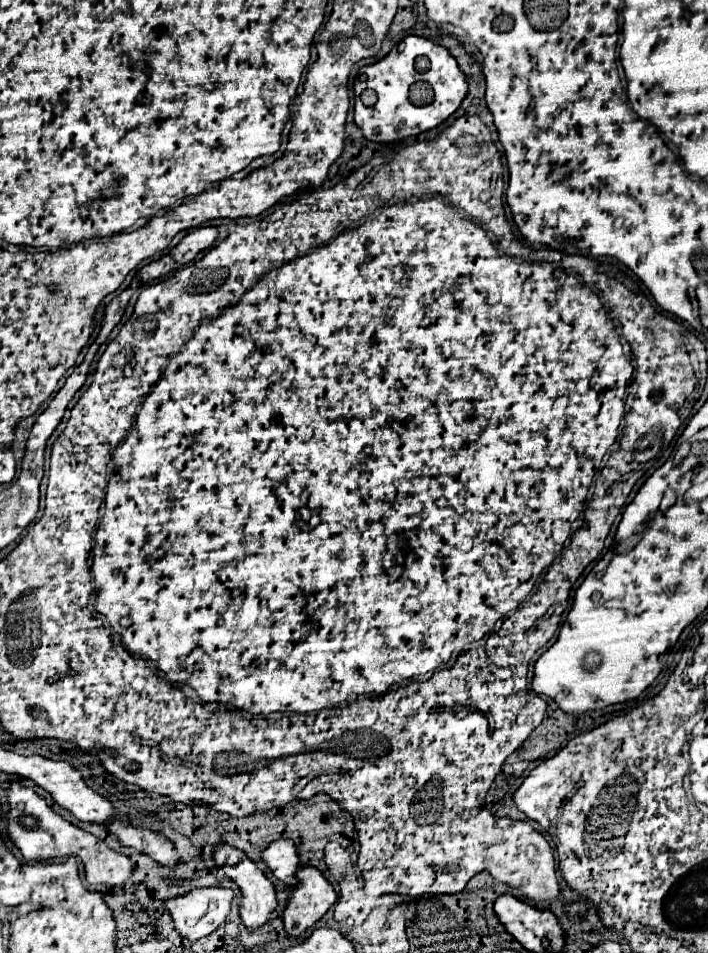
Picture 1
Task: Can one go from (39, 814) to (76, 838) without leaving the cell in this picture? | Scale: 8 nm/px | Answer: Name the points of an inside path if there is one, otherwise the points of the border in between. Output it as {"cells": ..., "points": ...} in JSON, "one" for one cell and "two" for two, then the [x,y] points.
{"cells":"one","points":[[58,825]]}

